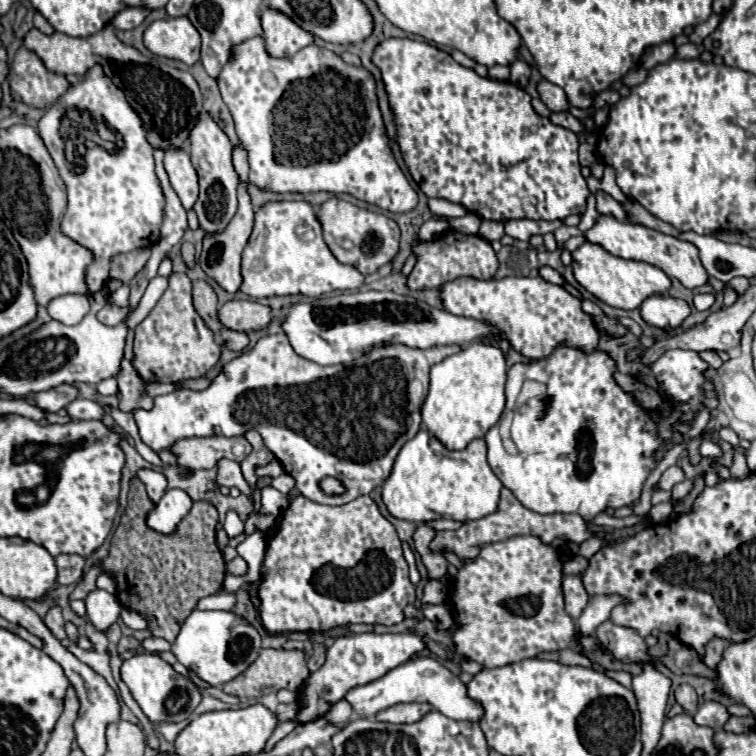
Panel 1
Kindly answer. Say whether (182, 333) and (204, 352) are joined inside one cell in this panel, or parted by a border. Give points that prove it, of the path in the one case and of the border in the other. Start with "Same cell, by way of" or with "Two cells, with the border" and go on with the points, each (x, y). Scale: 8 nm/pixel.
Same cell, by way of (192, 344)

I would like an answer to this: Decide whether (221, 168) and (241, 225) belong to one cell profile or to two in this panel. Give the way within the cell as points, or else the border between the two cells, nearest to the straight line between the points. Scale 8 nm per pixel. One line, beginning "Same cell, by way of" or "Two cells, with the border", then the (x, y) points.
Two cells, with the border (206, 237), (216, 237), (218, 234), (224, 233), (226, 226), (232, 221), (237, 212), (237, 183), (239, 178), (233, 167), (233, 148)

